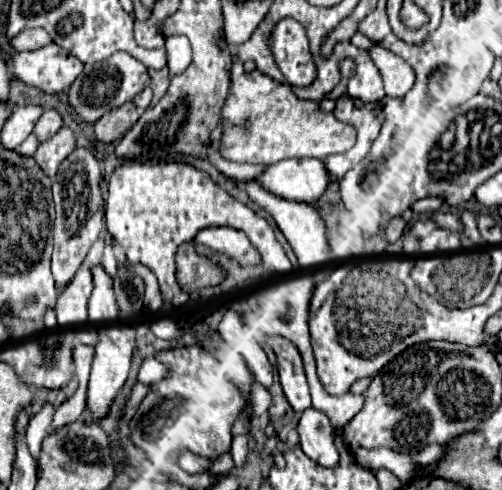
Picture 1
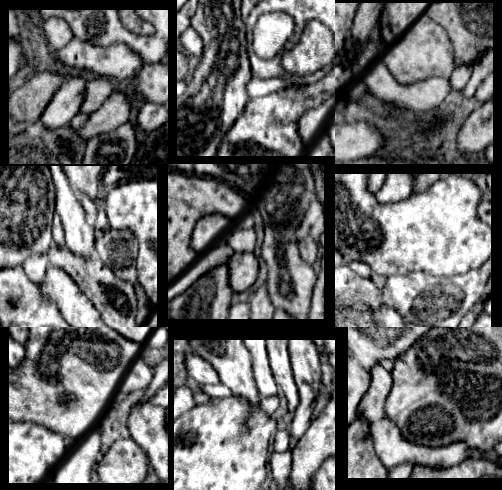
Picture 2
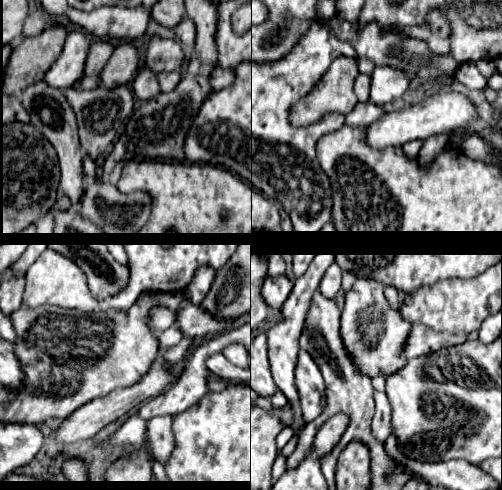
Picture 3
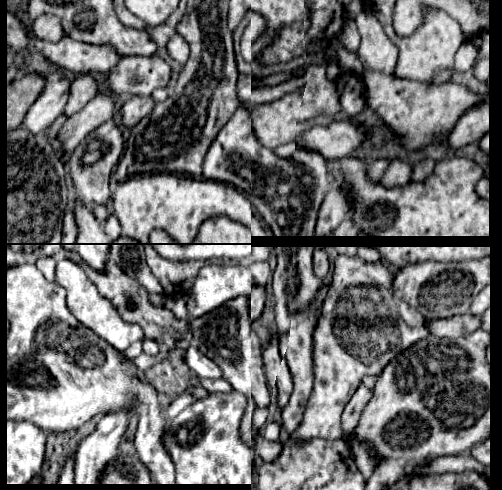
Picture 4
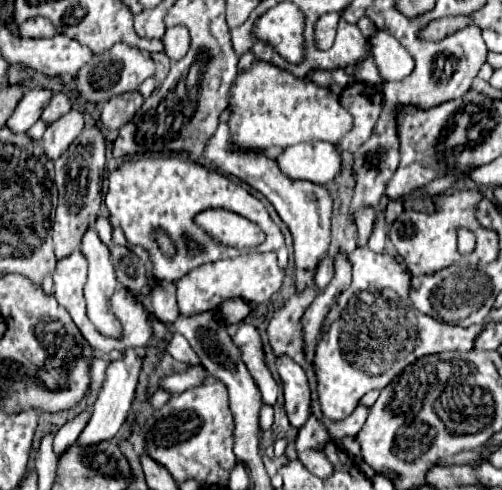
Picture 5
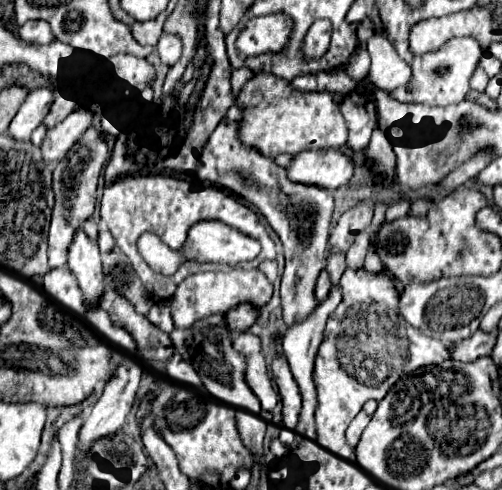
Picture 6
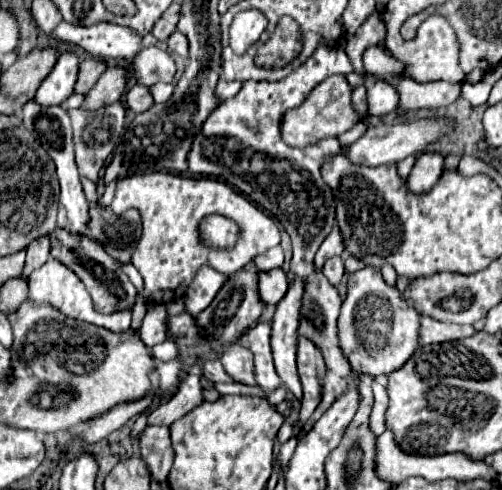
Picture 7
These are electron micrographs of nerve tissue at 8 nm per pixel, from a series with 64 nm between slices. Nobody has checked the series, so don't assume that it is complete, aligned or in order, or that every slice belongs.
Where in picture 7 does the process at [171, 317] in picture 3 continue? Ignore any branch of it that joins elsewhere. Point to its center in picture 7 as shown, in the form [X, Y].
[154, 329]

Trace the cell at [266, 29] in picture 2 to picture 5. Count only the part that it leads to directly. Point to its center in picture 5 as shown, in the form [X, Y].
[283, 28]

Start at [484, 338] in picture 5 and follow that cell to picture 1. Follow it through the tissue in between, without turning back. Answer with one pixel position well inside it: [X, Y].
[494, 327]

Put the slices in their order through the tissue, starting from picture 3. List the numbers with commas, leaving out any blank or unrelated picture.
3, 7, 2, 4, 6, 5, 1

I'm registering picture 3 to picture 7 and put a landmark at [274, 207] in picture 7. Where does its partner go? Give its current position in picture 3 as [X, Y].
[275, 193]

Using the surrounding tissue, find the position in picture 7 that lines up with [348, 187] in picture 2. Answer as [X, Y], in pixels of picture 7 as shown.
[372, 186]

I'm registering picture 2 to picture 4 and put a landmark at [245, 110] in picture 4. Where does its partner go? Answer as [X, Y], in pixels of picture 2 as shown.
[263, 107]

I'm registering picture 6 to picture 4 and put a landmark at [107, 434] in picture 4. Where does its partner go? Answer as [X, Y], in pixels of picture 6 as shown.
[108, 416]

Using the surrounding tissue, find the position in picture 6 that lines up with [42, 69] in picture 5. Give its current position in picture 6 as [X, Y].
[38, 77]

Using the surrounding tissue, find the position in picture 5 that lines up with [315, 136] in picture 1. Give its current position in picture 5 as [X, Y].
[316, 120]

